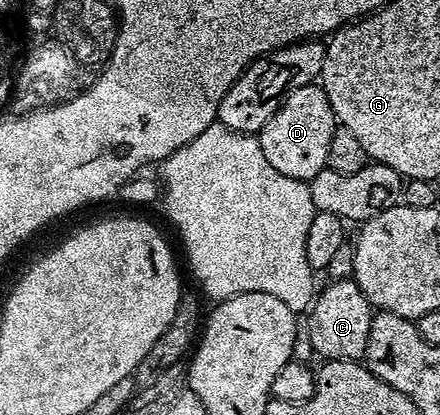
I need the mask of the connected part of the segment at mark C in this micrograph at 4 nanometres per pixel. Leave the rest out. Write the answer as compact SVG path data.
M353 279L330 281L327 289L317 294L309 310L310 345L327 361L356 361L365 358L368 327L374 313L372 306Z

